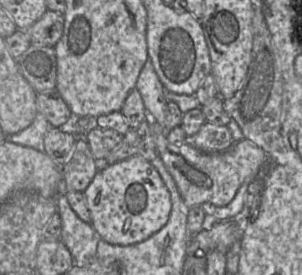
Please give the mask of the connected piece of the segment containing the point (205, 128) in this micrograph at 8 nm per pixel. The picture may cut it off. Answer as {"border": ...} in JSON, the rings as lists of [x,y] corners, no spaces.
{"border":[[[205,122],[197,133],[186,136],[185,143],[204,153],[219,153],[228,150],[235,141],[227,125]]]}

